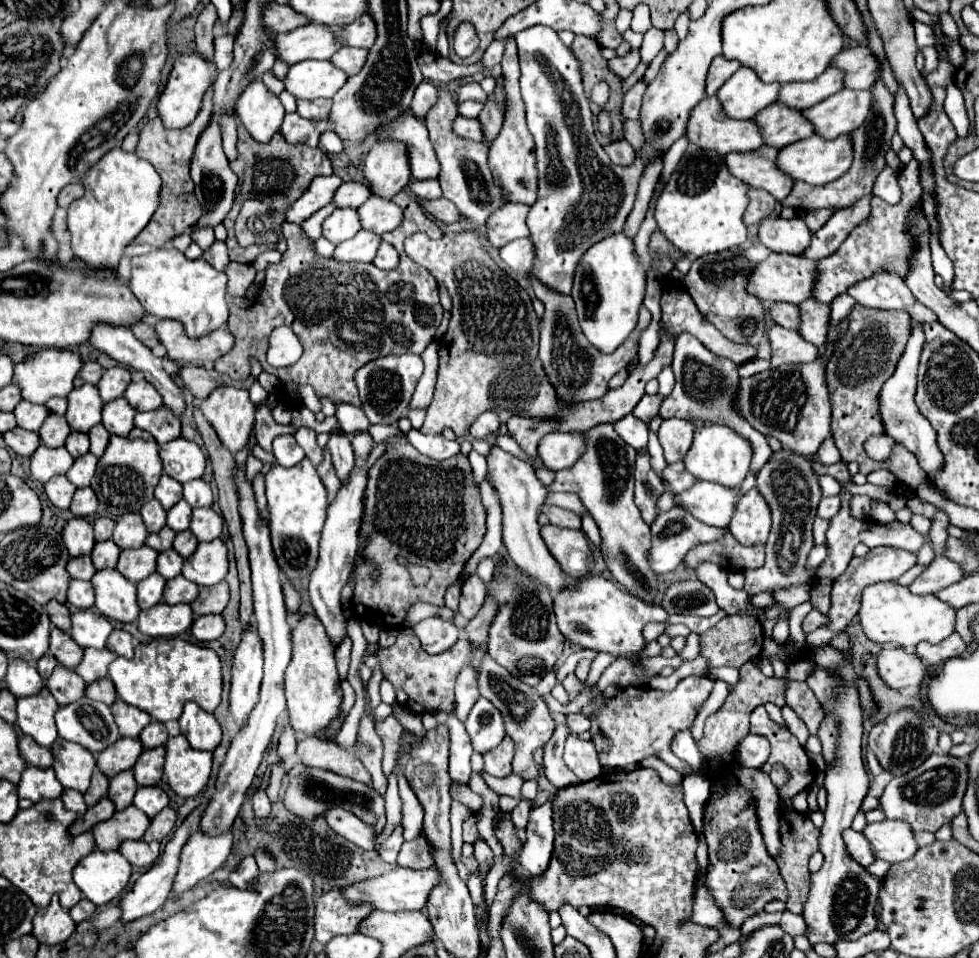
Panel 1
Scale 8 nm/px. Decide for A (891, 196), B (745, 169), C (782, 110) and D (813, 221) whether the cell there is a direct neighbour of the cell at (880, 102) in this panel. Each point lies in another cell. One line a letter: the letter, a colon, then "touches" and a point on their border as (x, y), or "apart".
A: touches (875, 180)
B: touches (790, 192)
C: apart
D: touches (817, 210)

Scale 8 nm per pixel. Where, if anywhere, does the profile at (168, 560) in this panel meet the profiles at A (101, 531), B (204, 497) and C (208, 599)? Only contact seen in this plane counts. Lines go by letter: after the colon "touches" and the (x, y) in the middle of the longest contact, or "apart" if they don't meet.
A: apart
B: apart
C: apart

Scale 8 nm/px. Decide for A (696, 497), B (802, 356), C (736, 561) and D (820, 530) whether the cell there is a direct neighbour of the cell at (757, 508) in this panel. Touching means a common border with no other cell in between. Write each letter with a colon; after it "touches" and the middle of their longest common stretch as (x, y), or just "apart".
A: touches (733, 511)
B: apart
C: touches (740, 542)
D: apart

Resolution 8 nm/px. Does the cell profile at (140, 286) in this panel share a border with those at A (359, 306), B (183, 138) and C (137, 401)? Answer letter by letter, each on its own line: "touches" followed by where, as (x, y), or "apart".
A: touches (228, 316)
B: touches (157, 247)
C: apart

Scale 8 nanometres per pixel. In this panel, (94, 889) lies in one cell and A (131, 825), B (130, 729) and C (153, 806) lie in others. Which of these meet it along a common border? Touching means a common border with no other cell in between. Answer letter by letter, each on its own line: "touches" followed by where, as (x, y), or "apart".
A: touches (106, 851)
B: apart
C: apart

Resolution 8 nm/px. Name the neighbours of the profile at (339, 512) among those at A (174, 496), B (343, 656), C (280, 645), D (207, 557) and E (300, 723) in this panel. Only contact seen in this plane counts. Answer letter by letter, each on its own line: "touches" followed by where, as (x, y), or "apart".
A: apart
B: touches (340, 641)
C: apart
D: apart
E: touches (325, 630)

